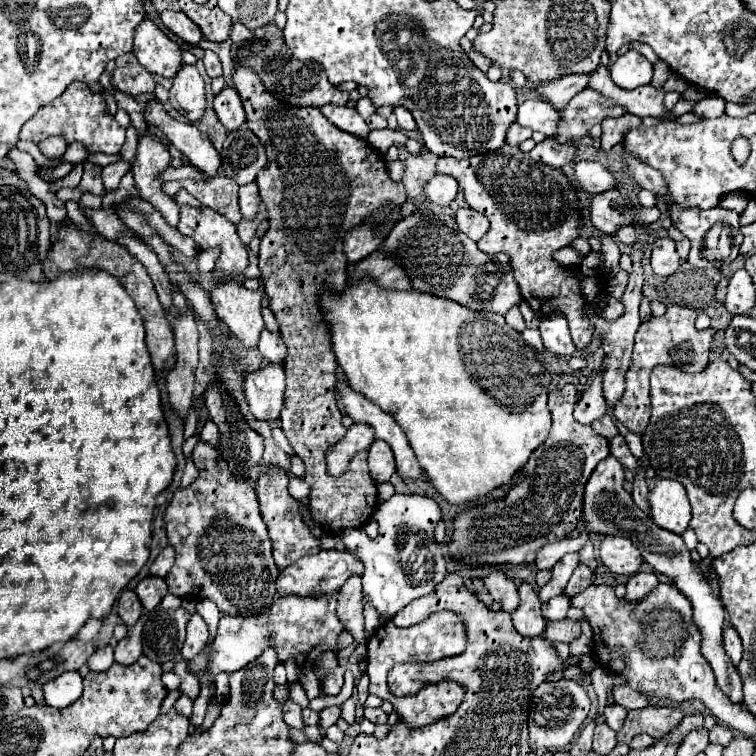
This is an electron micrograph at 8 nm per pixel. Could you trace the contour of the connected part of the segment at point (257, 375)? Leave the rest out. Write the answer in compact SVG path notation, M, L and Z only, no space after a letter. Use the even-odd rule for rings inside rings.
M267 365L265 369L247 371L243 375L243 391L249 411L259 421L275 421L283 411L285 373L281 365Z

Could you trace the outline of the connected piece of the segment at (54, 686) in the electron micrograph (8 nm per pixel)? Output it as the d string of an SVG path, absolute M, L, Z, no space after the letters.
M67 671L43 685L43 697L49 707L65 709L81 697L83 679L77 671Z

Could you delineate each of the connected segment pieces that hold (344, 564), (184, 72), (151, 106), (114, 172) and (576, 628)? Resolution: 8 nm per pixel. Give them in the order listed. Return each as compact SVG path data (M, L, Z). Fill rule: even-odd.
M319 551L317 555L307 555L291 563L291 567L281 569L277 579L277 593L283 595L301 595L301 597L323 597L333 595L353 573L361 573L361 563L349 551Z
M183 65L173 79L173 87L169 89L169 103L191 123L205 115L205 85L193 65Z
M159 101L147 103L145 107L147 107L145 121L155 123L157 127L161 127L161 131L165 133L165 137L181 151L181 155L191 165L195 165L195 169L203 171L209 177L217 175L217 171L221 167L221 155L217 153L217 149L209 141L207 133L201 133L197 129L197 125L171 119L163 111L163 107L161 107Z
M117 161L117 163L111 163L107 167L103 167L103 183L105 183L105 189L107 191L113 191L117 189L121 177L131 169L131 163L127 161Z
M563 619L563 621L553 621L547 625L545 639L551 643L571 643L581 635L581 625L579 621Z

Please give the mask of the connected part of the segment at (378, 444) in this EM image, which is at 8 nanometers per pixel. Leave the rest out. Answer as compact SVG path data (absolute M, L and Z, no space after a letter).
M375 441L369 447L369 473L377 483L385 483L395 473L393 451L385 441Z

